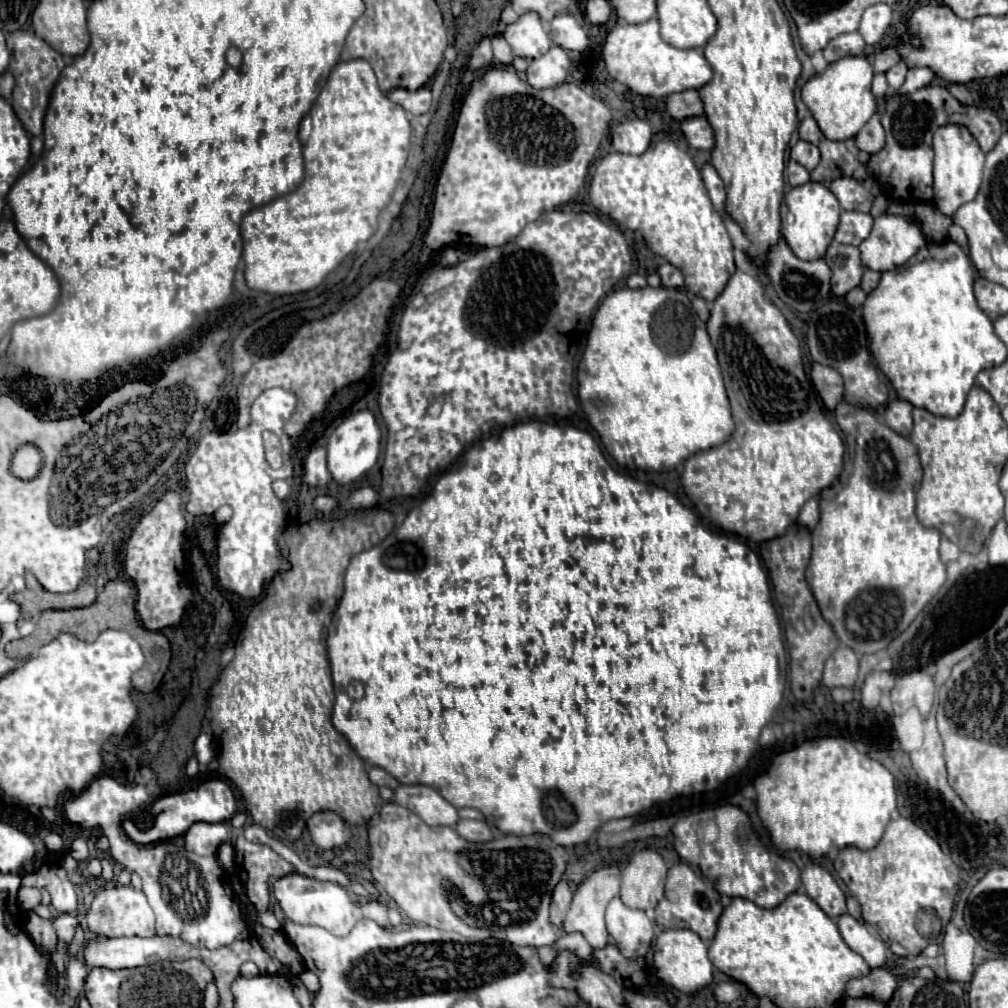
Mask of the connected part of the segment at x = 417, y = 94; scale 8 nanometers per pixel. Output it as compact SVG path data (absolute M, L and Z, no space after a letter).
M397 87L397 89L389 91L387 97L393 103L399 103L411 115L423 115L431 107L431 91L427 87L421 87L417 91L409 91L409 89L399 89Z

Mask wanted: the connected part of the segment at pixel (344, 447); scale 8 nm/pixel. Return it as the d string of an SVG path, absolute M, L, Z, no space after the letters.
M357 411L343 419L343 423L333 431L327 443L327 469L335 483L349 485L363 477L379 457L379 443L381 443L381 429L371 411Z

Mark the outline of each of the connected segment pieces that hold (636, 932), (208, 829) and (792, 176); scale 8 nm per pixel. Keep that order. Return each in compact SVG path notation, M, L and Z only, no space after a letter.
M615 897L607 907L605 923L613 943L621 949L621 953L627 959L647 955L655 931L653 931L653 923L643 911L629 909L623 905L619 897Z
M193 823L185 833L185 849L197 855L213 855L229 839L225 823Z
M789 161L789 165L787 165L787 179L789 179L791 187L805 185L809 181L809 171L805 167L801 167L799 163L795 163L795 161Z

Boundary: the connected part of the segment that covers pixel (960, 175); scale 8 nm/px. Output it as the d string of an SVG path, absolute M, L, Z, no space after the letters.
M945 125L939 127L933 135L933 149L935 149L935 163L933 163L933 191L935 191L935 205L941 213L953 215L959 205L973 201L975 193L981 185L981 173L985 155L979 149L977 141L971 137L967 127L961 125Z

